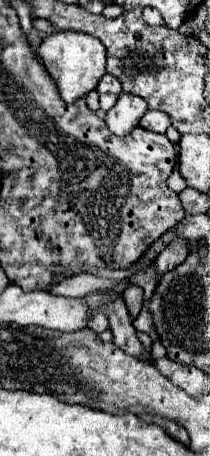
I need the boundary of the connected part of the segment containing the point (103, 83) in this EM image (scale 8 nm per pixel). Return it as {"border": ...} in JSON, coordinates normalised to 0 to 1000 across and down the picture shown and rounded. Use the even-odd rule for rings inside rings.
{"border":[[[500,160],[490,164],[490,173],[471,178],[471,186],[462,186],[462,204],[471,208],[490,208],[490,204],[576,204],[576,186],[567,186],[567,178],[548,178],[548,169],[529,169],[519,160]]]}

